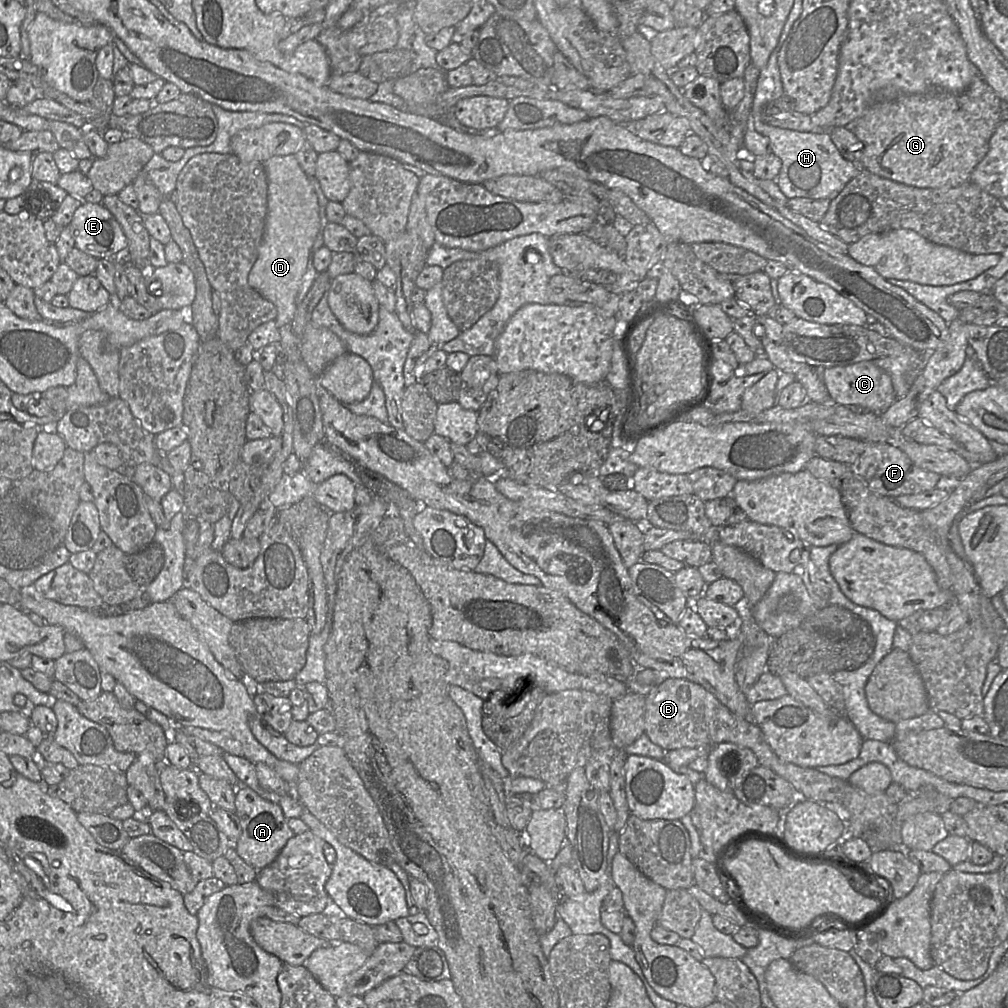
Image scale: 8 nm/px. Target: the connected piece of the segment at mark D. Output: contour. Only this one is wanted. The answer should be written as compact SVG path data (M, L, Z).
M295 155L272 156L263 162L267 175L267 214L258 257L248 275L248 284L277 308L278 329L291 324L296 296L309 270L309 254L319 232L318 196Z

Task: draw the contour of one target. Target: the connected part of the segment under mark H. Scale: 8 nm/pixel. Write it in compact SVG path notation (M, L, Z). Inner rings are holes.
M777 48L770 56L768 65L759 73L757 90L749 118L750 128L770 140L771 153L781 159L781 170L776 183L781 192L788 198L834 199L845 185L858 175L861 169L845 159L831 140L829 133L800 132L779 128L764 121L768 104L784 95L777 63Z

